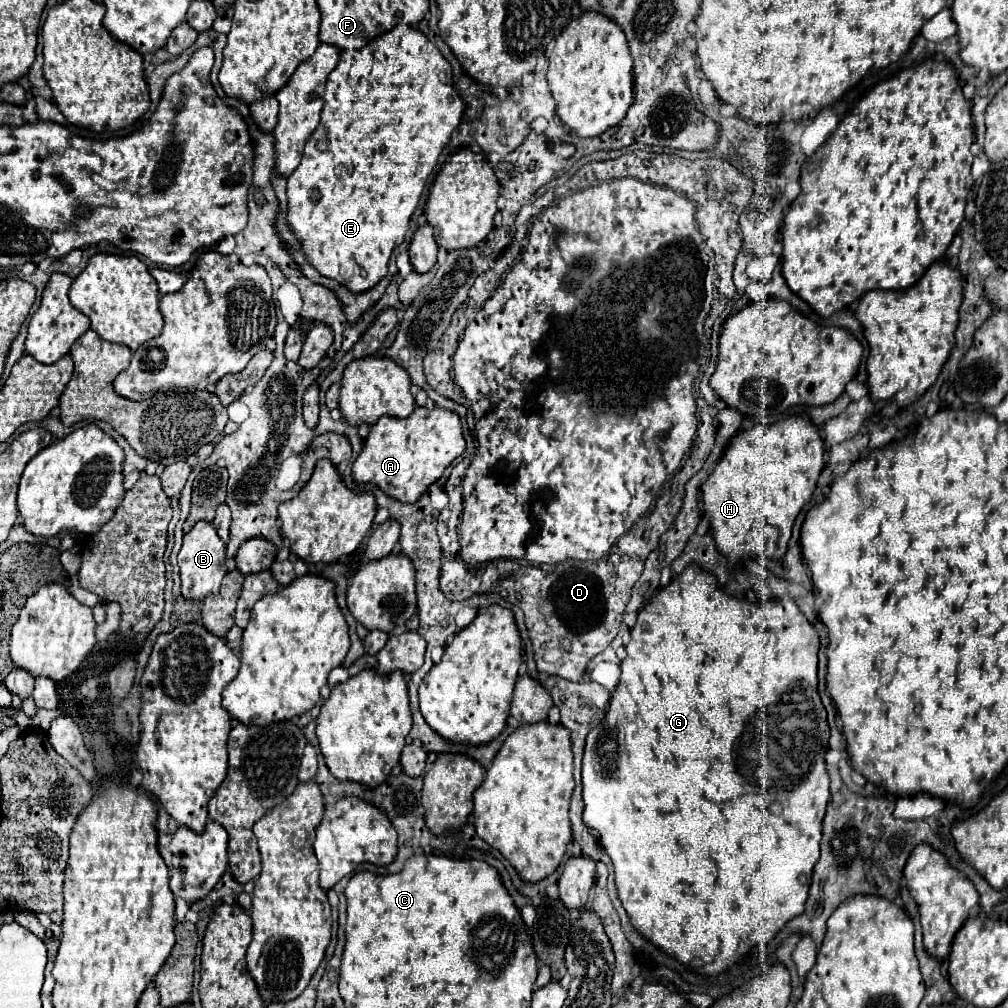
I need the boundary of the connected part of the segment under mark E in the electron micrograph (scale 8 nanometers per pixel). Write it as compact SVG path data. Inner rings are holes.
M394 26L390 32L380 34L380 38L374 38L364 48L352 50L352 52L344 50L340 54L340 62L332 70L332 74L326 82L326 104L320 114L320 124L306 142L300 166L288 176L288 218L286 220L294 228L298 238L302 240L302 246L304 246L304 252L306 252L310 264L316 266L322 276L338 280L342 286L346 286L352 292L364 292L364 290L372 288L386 274L390 254L404 240L410 216L418 206L418 200L426 186L426 180L432 174L440 152L448 144L450 134L458 128L464 110L466 110L466 104L464 104L462 96L458 94L458 90L454 88L450 64L438 52L438 48L414 26Z

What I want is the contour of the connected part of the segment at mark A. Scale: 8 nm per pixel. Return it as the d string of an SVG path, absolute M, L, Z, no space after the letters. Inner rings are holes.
M416 406L408 418L380 418L364 440L364 448L352 466L356 482L374 482L384 494L400 502L416 502L434 484L446 466L466 448L460 416L452 410Z

